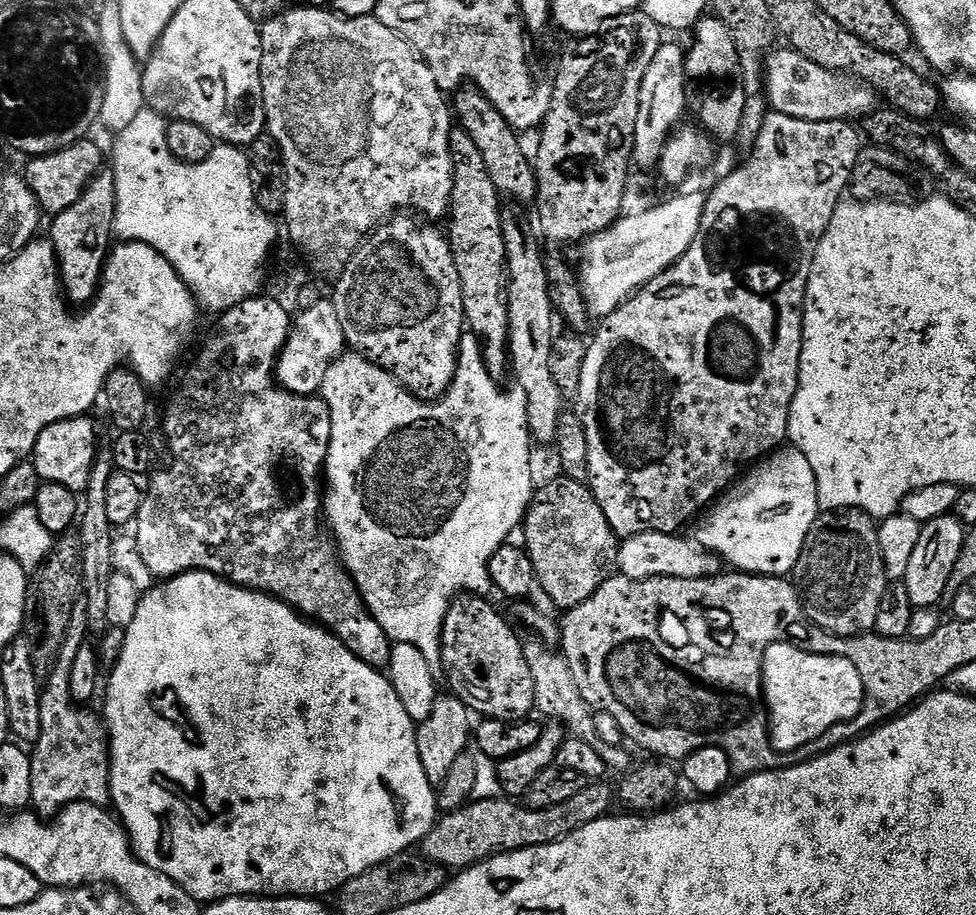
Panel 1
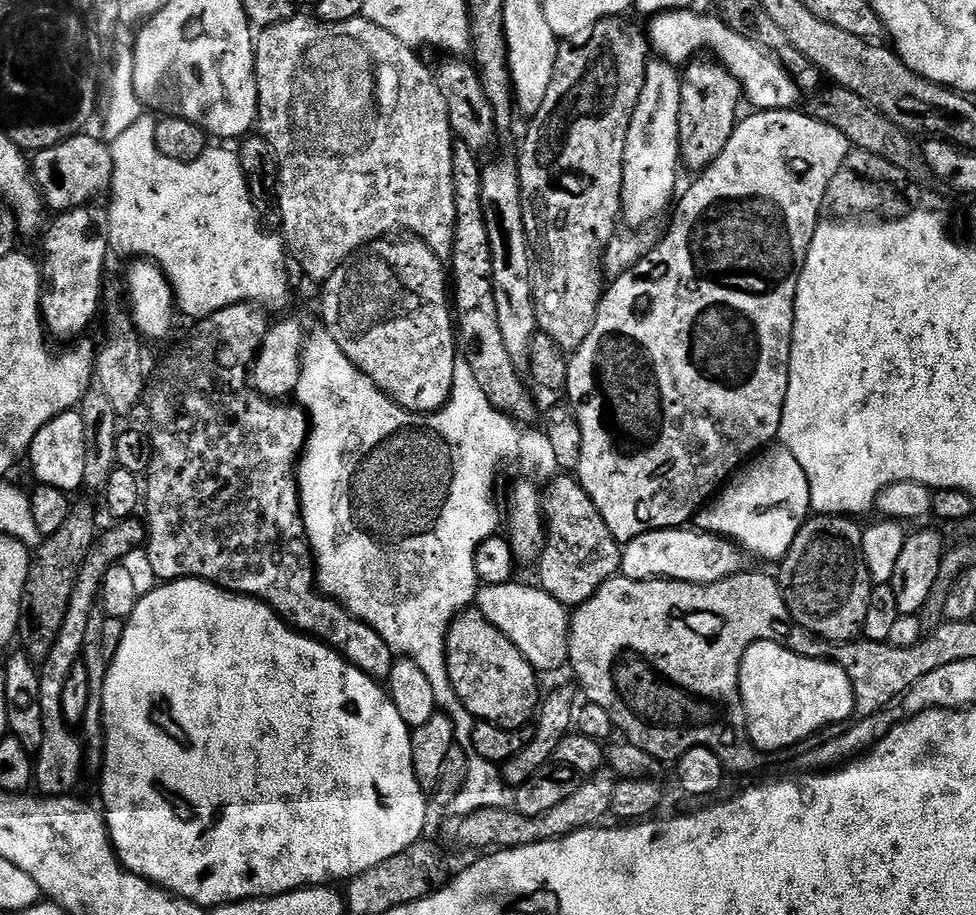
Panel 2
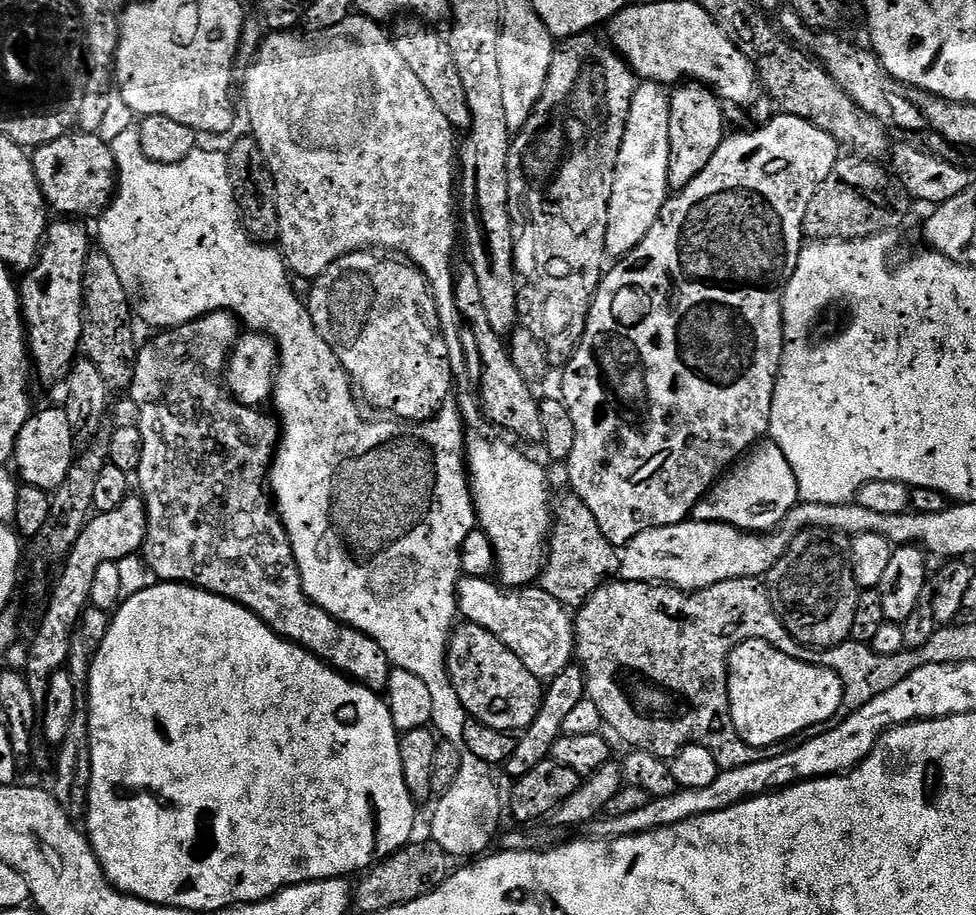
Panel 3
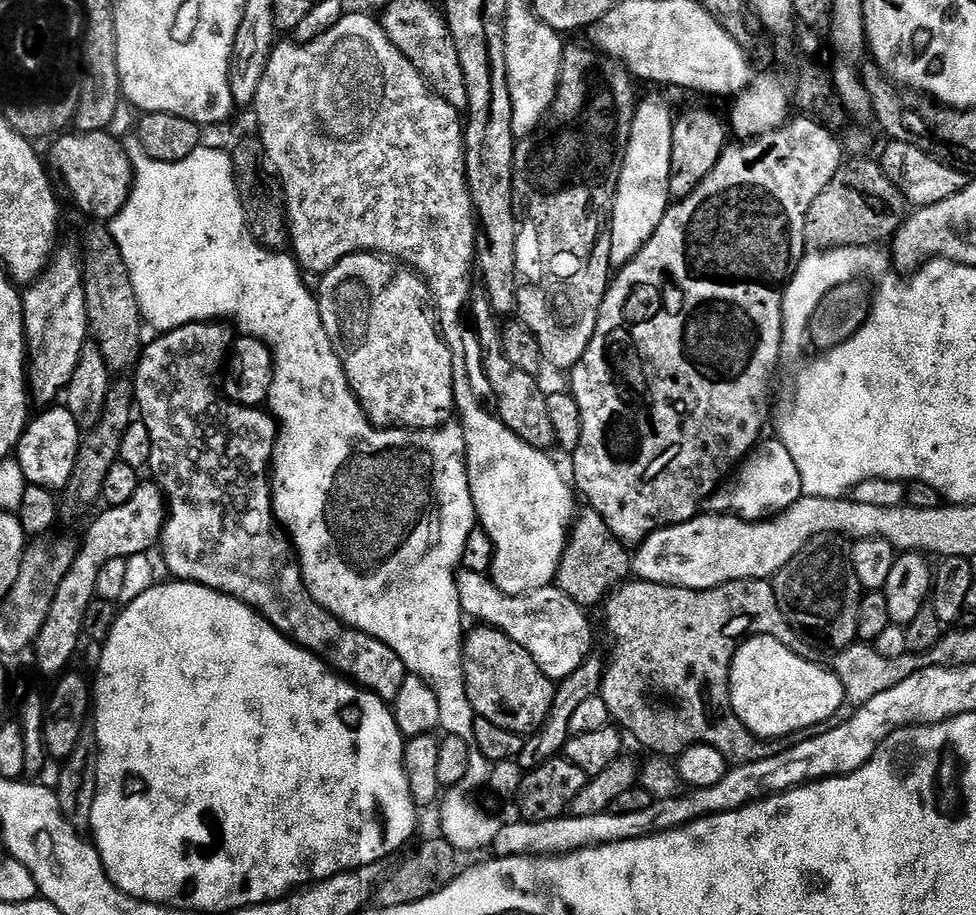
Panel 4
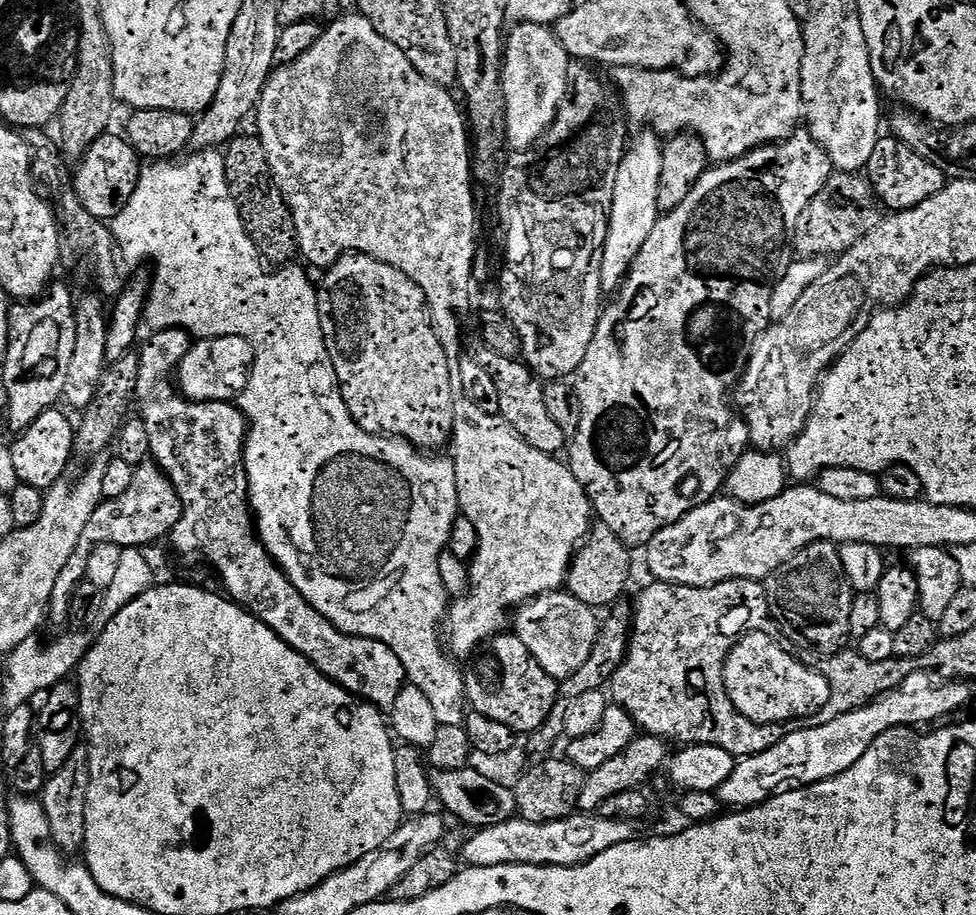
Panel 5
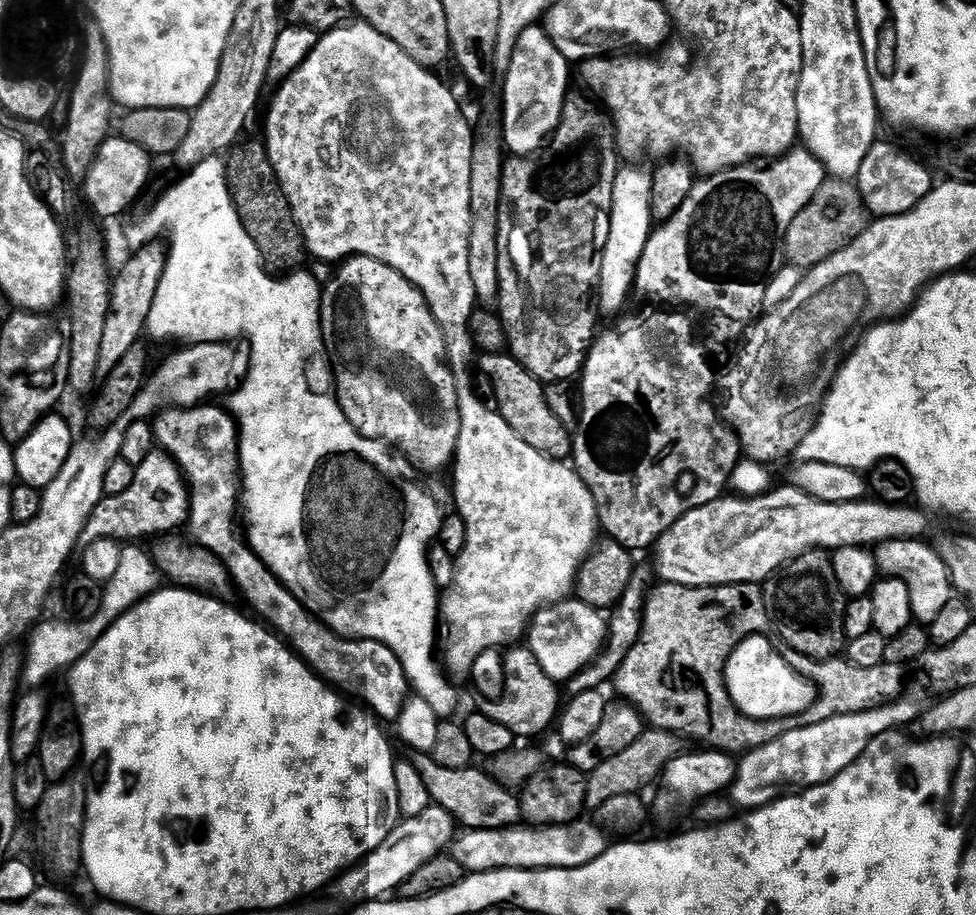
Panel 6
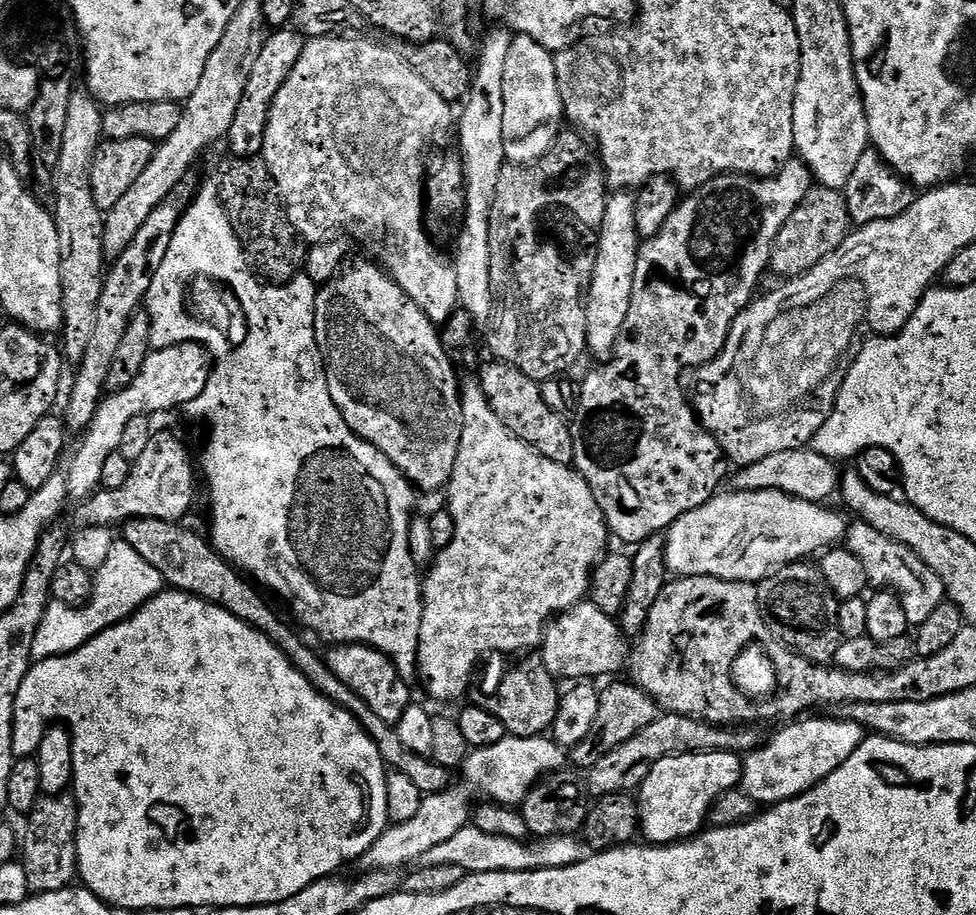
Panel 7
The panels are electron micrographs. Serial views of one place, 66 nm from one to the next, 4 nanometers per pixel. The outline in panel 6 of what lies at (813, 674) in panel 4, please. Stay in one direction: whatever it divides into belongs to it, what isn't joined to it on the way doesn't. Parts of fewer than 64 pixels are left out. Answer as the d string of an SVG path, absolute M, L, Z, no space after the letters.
M764 634L744 636L733 648L736 649L728 652L724 667L724 684L734 706L744 716L755 720L781 720L784 716L796 718L799 712L807 713L816 703L815 683L799 676Z

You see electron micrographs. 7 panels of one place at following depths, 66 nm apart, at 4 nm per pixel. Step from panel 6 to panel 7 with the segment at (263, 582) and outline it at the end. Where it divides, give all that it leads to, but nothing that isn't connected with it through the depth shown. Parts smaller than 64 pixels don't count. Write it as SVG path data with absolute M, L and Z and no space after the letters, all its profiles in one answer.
M338 644L329 647L326 653L328 668L339 678L351 691L354 692L378 716L388 725L396 726L403 716L403 712L413 703L414 698L408 693L409 681L403 680L391 659L381 651L368 644Z

